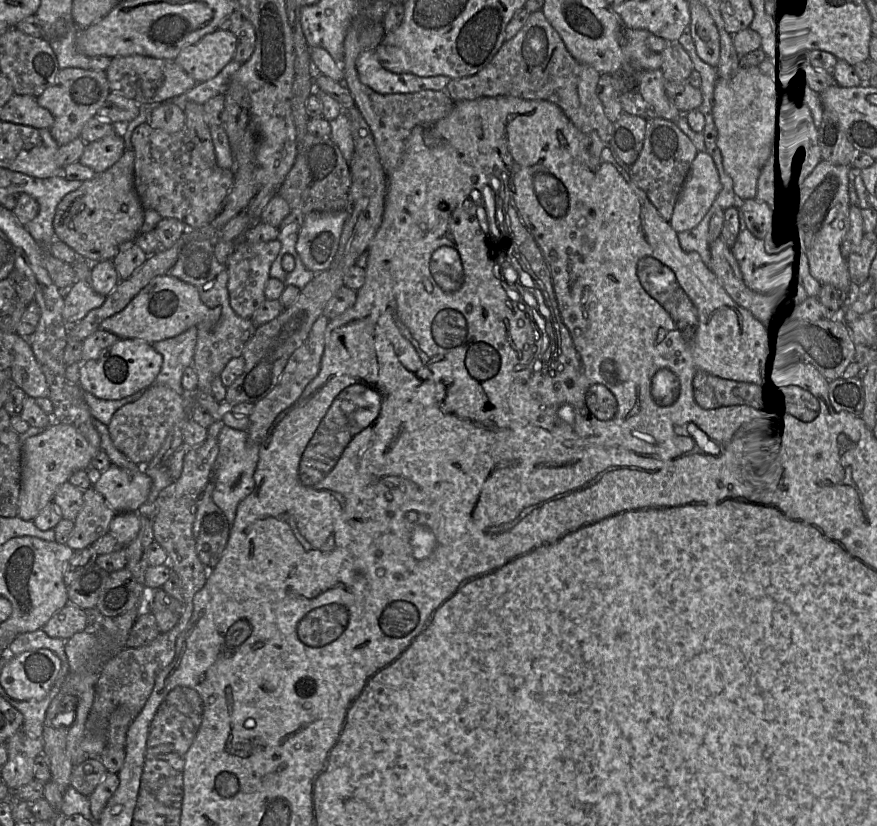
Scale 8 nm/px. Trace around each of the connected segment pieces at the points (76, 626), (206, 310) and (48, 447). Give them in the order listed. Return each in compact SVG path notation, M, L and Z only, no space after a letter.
M68 602L49 619L42 629L51 638L67 640L74 634L90 628L86 611Z
M166 274L153 278L122 311L105 319L100 328L120 339L154 343L178 336L191 327L197 327L197 336L203 336L219 317L220 308L204 305L195 286Z
M52 422L40 433L22 443L21 487L18 516L26 521L34 518L51 502L58 488L79 470L90 468L91 454L87 439L72 425Z

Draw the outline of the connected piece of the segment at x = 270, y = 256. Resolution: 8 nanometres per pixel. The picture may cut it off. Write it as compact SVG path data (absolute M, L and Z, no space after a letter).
M277 239L259 243L244 240L234 246L234 251L226 264L228 272L227 289L230 306L241 318L251 318L265 301L264 289L270 278L269 270L280 248L281 244Z

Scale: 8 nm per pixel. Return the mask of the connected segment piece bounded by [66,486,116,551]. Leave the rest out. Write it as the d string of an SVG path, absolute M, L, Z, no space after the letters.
M93 487L83 491L83 506L74 519L74 528L66 542L71 549L90 547L97 539L109 533L116 512Z

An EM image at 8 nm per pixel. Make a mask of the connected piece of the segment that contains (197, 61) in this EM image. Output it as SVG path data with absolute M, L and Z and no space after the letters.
M216 29L184 47L174 61L197 83L204 82L214 78L234 59L236 48L233 32Z

